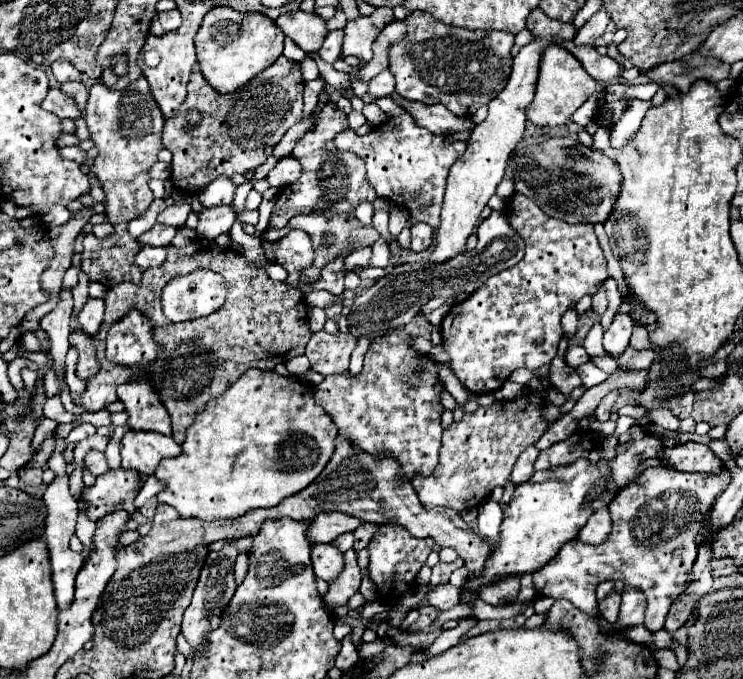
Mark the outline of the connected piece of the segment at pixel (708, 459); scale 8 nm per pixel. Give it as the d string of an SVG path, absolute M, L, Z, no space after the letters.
M688 441L678 447L666 447L660 453L662 465L668 465L676 471L684 473L712 473L722 471L722 461L708 449L708 445L700 445Z

